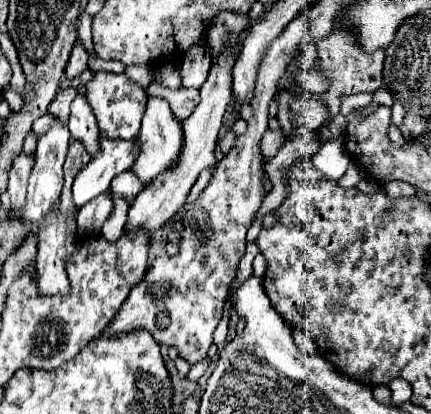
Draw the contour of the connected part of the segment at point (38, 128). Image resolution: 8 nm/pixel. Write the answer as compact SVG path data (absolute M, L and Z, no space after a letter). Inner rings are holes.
M44 114L42 118L38 118L38 120L34 122L32 130L34 130L38 136L42 136L42 134L46 134L46 132L50 130L50 126L52 126L54 122L60 122L60 118L54 116L54 114Z

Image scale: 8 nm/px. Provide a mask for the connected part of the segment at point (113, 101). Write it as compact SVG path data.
M94 72L92 80L86 84L86 100L98 120L100 134L106 138L134 138L134 132L140 130L140 120L146 110L144 88L132 82L126 74L112 72Z

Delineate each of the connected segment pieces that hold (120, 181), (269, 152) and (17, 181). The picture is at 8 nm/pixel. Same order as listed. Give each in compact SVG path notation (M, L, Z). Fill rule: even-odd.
M122 172L112 180L110 186L118 196L126 198L126 202L132 202L136 198L136 194L142 190L142 186L138 186L138 178L134 178L134 174L130 172Z
M268 129L260 141L262 156L264 158L272 158L280 150L280 146L284 144L285 140L286 136L283 133L276 133L276 131Z
M24 150L14 158L12 162L12 170L10 170L10 180L8 180L8 194L12 198L12 206L10 210L22 210L24 202L26 202L26 186L28 186L28 176L32 172L36 164L36 156L34 154L26 154Z

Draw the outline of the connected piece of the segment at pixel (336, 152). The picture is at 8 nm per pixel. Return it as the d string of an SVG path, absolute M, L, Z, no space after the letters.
M342 138L338 140L328 140L322 144L322 148L310 158L314 168L320 168L320 172L326 178L340 178L346 168L348 168L348 150L346 150L346 142Z

